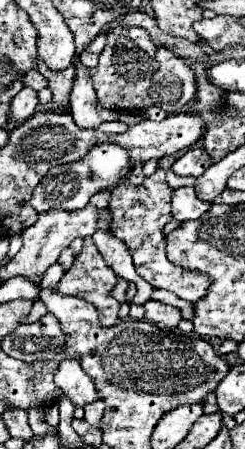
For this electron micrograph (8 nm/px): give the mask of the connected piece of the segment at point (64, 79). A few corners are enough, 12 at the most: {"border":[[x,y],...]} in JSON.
{"border":[[39,59],[37,71],[49,81],[51,103],[59,111],[69,111],[69,95],[75,69],[69,65],[53,73]]}

